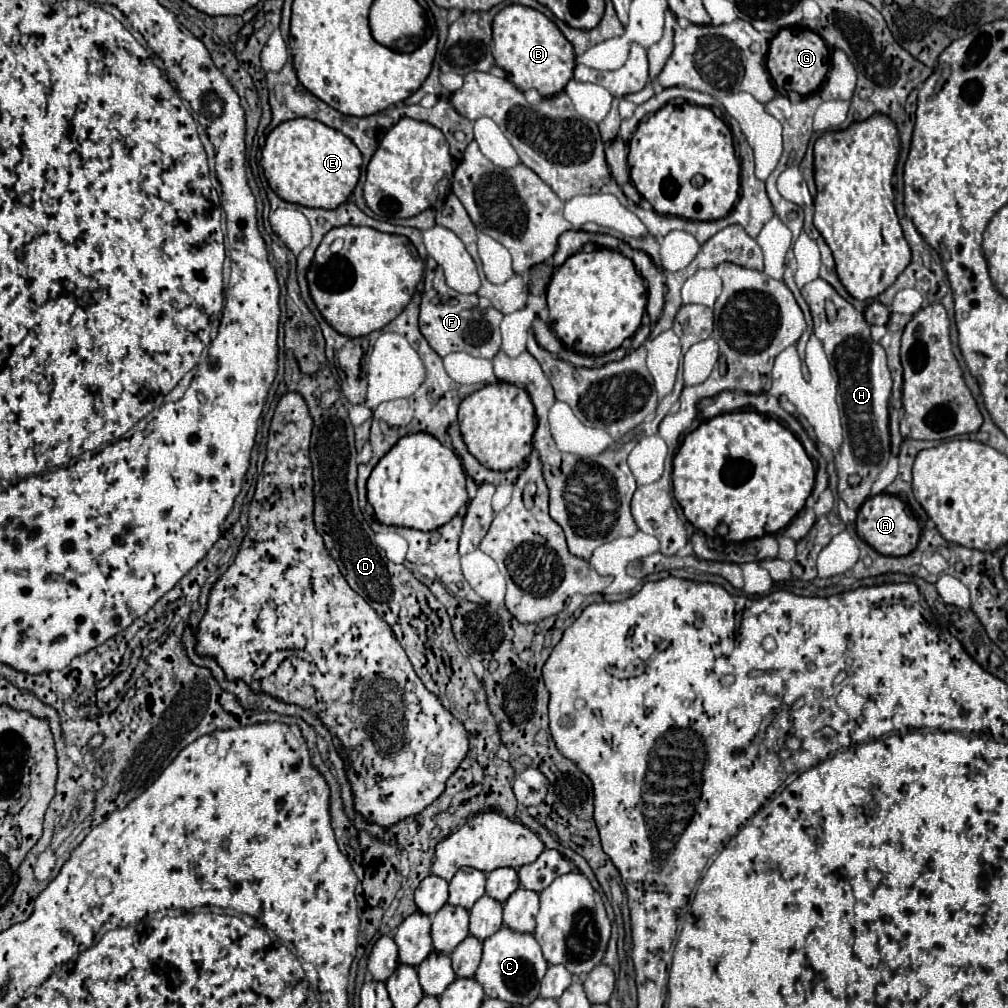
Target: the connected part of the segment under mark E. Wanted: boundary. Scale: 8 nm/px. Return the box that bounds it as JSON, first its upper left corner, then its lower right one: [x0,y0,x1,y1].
[262,118,362,210]

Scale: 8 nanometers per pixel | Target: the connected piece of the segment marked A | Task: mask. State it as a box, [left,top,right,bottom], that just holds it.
[856,494,920,556]

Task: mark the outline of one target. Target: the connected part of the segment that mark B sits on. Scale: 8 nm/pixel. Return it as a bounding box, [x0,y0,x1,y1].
[492,6,576,98]

